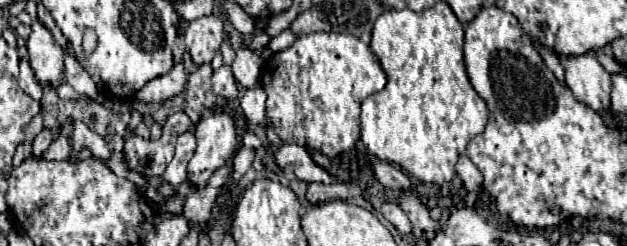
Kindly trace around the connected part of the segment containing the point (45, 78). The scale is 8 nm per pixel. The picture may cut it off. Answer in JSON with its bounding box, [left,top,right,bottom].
[27,22,65,88]

